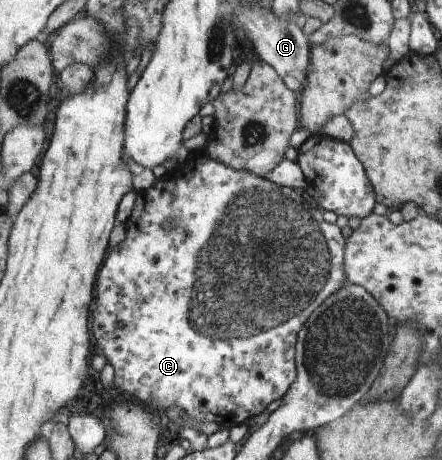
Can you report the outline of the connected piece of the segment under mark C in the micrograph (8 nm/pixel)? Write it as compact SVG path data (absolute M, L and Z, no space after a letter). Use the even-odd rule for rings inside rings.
M206 145L200 146L197 149L191 150L188 153L192 155L194 164L196 165L193 169L192 175L190 177L179 177L166 175L162 178L156 179L155 183L149 189L141 191L136 194L136 201L134 203L131 215L126 219L124 227L126 228L126 237L112 249L109 250L109 254L105 258L105 262L101 267L98 274L97 285L95 286L95 308L94 308L94 333L95 341L97 346L102 349L103 353L110 364L114 367L114 387L118 392L121 392L124 396L126 393L130 397L136 397L138 401L146 403L146 405L154 405L160 409L170 409L170 407L179 406L182 408L187 415L194 419L194 421L214 421L214 423L220 423L224 427L231 428L234 427L234 421L238 423L244 422L247 419L254 418L260 413L264 413L270 403L274 401L281 401L286 394L289 393L290 387L297 379L297 343L299 340L299 334L302 328L309 321L310 315L312 315L318 307L322 305L331 295L338 293L341 289L346 288L347 284L350 284L348 277L346 277L345 270L345 247L346 238L342 235L342 229L338 227L335 223L330 223L326 219L326 210L315 201L315 198L311 198L310 195L304 193L302 189L294 189L292 187L286 187L270 181L266 176L262 177L252 171L244 169L236 169L236 167L230 167L216 159L209 157L207 153ZM222 407L228 407L230 413L222 415Z

